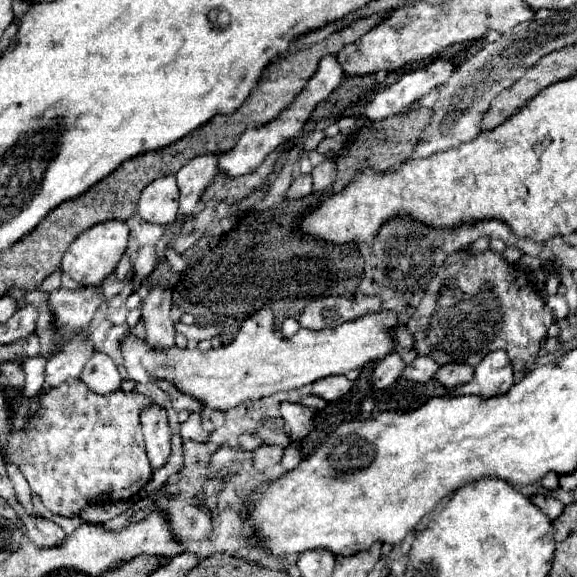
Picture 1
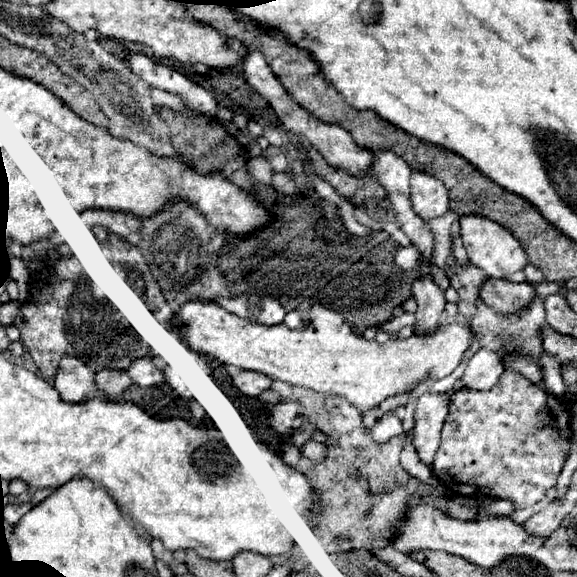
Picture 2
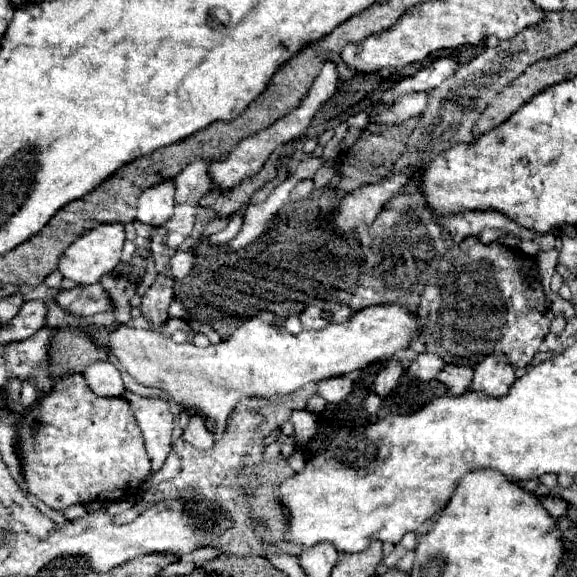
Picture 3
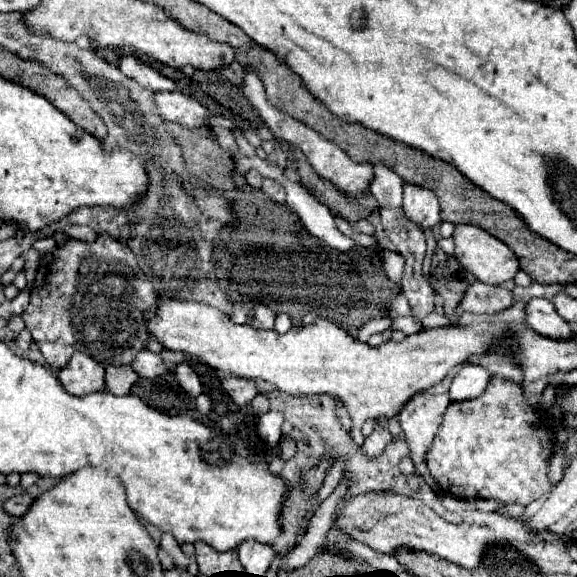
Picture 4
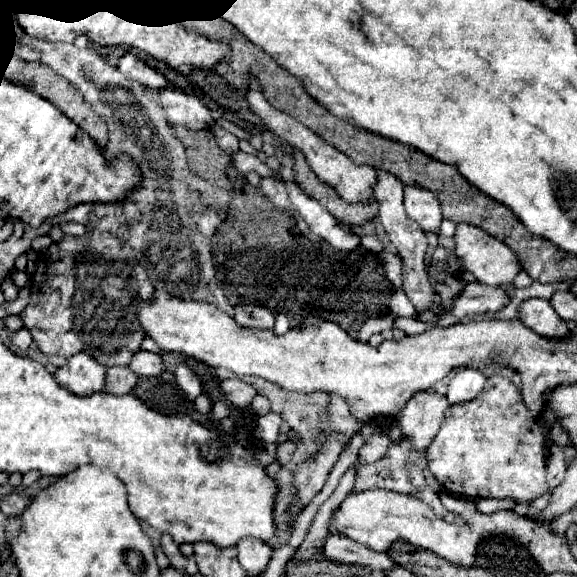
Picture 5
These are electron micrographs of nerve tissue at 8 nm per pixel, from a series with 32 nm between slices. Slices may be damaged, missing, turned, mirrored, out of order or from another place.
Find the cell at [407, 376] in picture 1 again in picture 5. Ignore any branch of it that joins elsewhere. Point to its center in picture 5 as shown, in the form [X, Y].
[145, 364]

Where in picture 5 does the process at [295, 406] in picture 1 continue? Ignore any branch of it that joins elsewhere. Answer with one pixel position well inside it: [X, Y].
[266, 428]

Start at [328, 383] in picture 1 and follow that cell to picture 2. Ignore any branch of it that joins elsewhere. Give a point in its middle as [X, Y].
[250, 384]

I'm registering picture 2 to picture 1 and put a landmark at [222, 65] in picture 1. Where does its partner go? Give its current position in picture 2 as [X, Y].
[366, 57]

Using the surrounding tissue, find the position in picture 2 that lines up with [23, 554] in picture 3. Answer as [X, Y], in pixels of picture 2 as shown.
[562, 548]

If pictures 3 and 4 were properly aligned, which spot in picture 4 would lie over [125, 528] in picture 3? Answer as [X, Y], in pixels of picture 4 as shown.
[451, 528]

